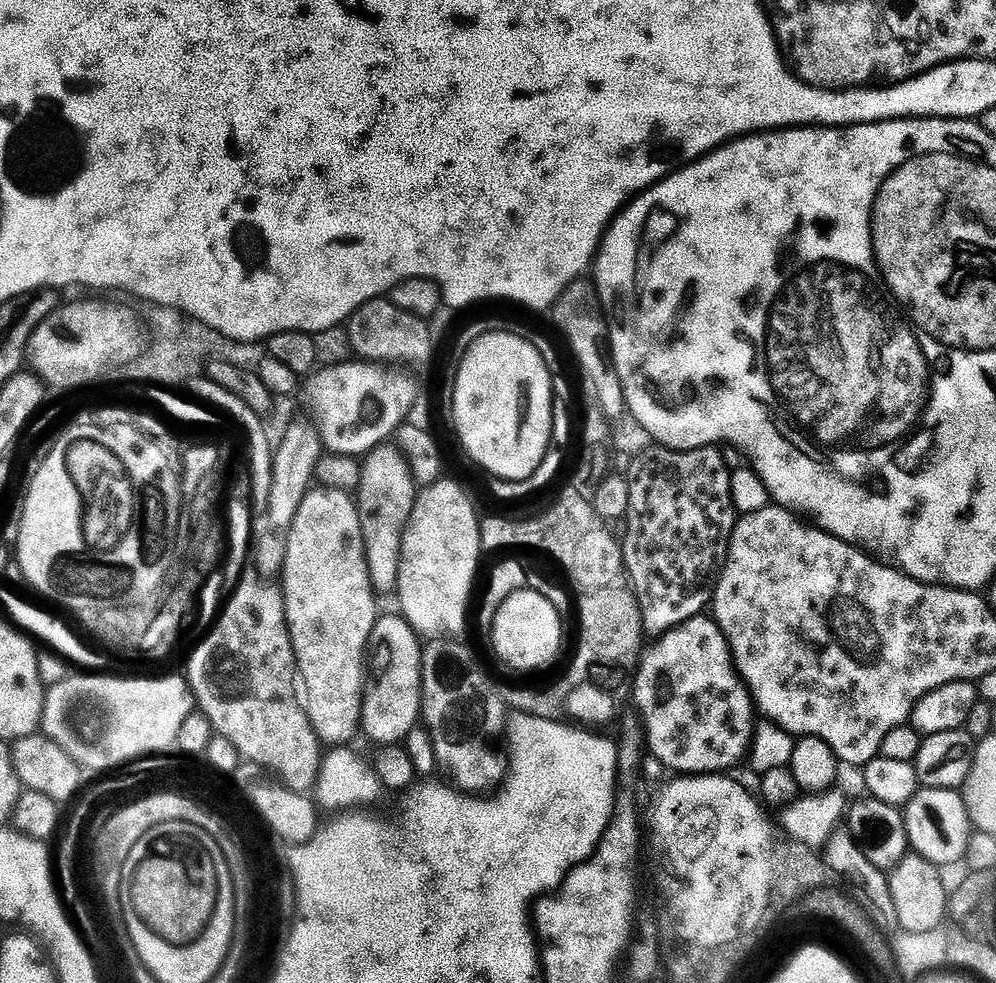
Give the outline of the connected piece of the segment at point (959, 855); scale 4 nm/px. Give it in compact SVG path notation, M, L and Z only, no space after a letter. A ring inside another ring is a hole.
M921 787L915 798L903 809L903 813L908 843L915 855L926 858L937 866L956 864L959 860L961 863L967 857L968 843L974 829L963 795L959 791Z

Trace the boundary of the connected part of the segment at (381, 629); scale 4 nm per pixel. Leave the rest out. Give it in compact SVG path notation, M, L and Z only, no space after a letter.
M381 615L368 640L366 687L360 722L363 735L368 735L376 746L407 741L410 730L417 727L422 716L424 656L422 648L420 652L421 637L403 615L395 615Z

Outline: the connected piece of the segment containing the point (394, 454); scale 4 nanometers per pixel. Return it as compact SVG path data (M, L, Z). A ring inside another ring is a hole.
M395 443L379 444L374 451L363 457L360 487L356 489L354 499L360 512L370 582L377 593L397 591L402 538L416 505L417 495L418 485L412 476L412 467L404 452Z

